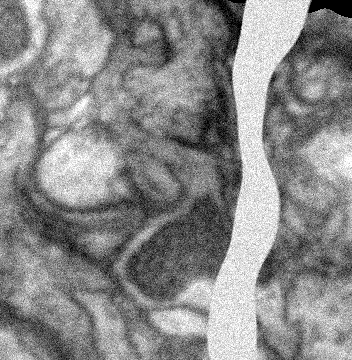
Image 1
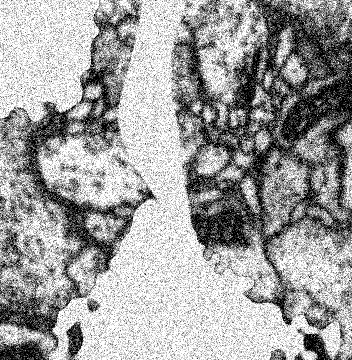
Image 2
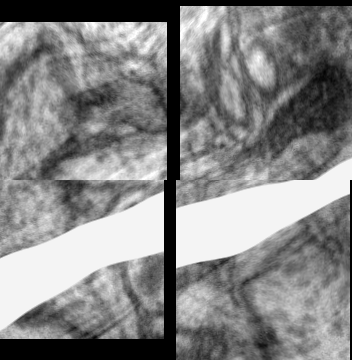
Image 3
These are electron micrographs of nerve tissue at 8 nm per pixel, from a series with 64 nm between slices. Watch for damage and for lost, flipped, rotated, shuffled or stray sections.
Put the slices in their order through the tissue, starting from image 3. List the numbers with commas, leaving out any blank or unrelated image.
3, 2, 1

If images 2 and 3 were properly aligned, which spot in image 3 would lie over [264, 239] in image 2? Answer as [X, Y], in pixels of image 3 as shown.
[241, 283]

